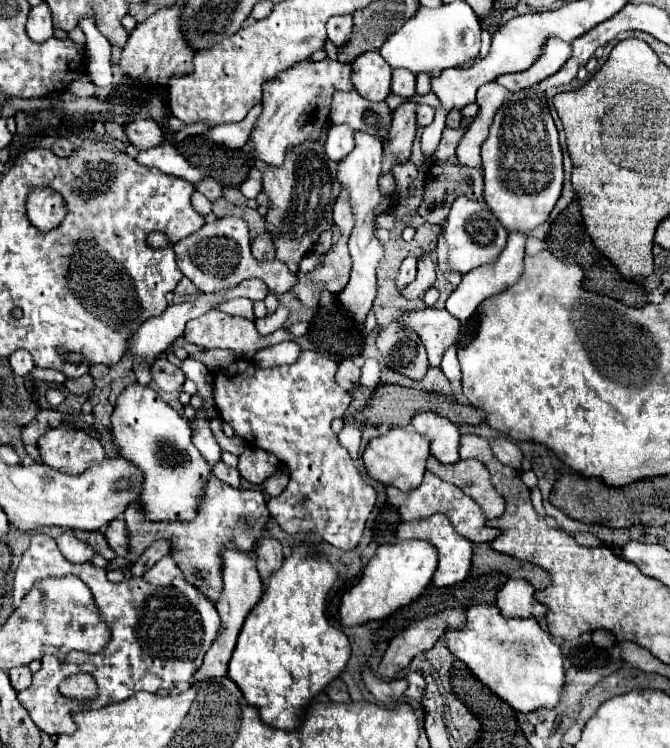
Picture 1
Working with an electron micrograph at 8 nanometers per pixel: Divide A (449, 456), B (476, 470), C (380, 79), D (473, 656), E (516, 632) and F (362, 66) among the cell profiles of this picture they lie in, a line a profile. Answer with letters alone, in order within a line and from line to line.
A
B
C F
D E

